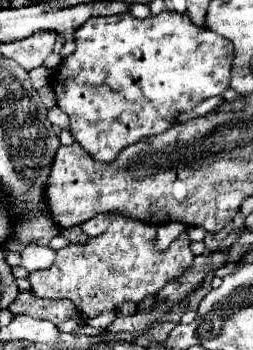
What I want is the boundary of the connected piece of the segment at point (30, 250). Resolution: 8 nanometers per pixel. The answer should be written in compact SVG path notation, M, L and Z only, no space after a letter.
M27 244L25 250L21 252L21 266L27 268L29 272L35 270L45 270L53 264L55 260L55 250L51 250L49 246L37 246L37 244Z

